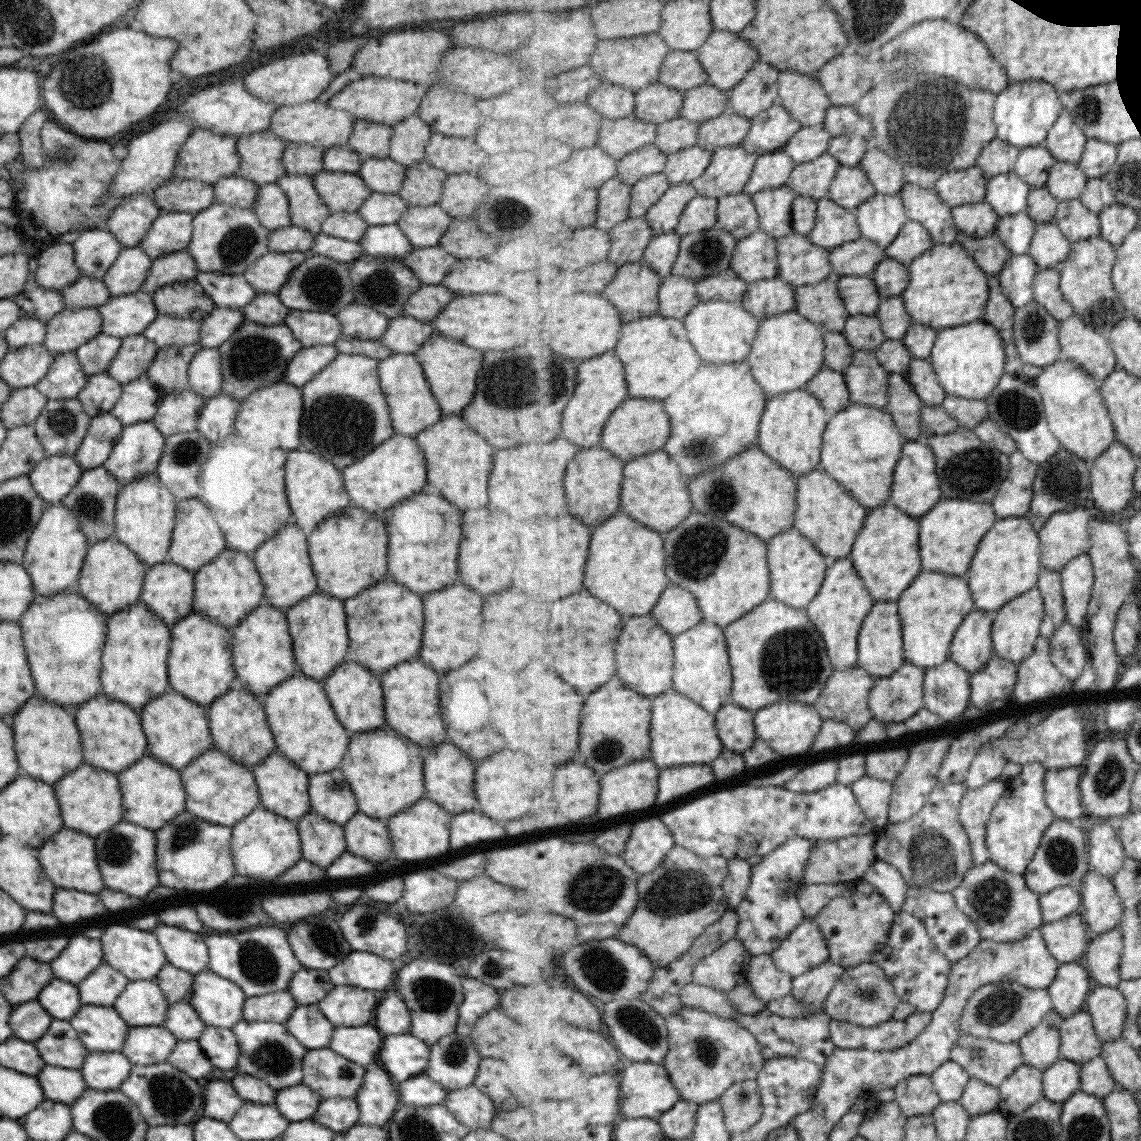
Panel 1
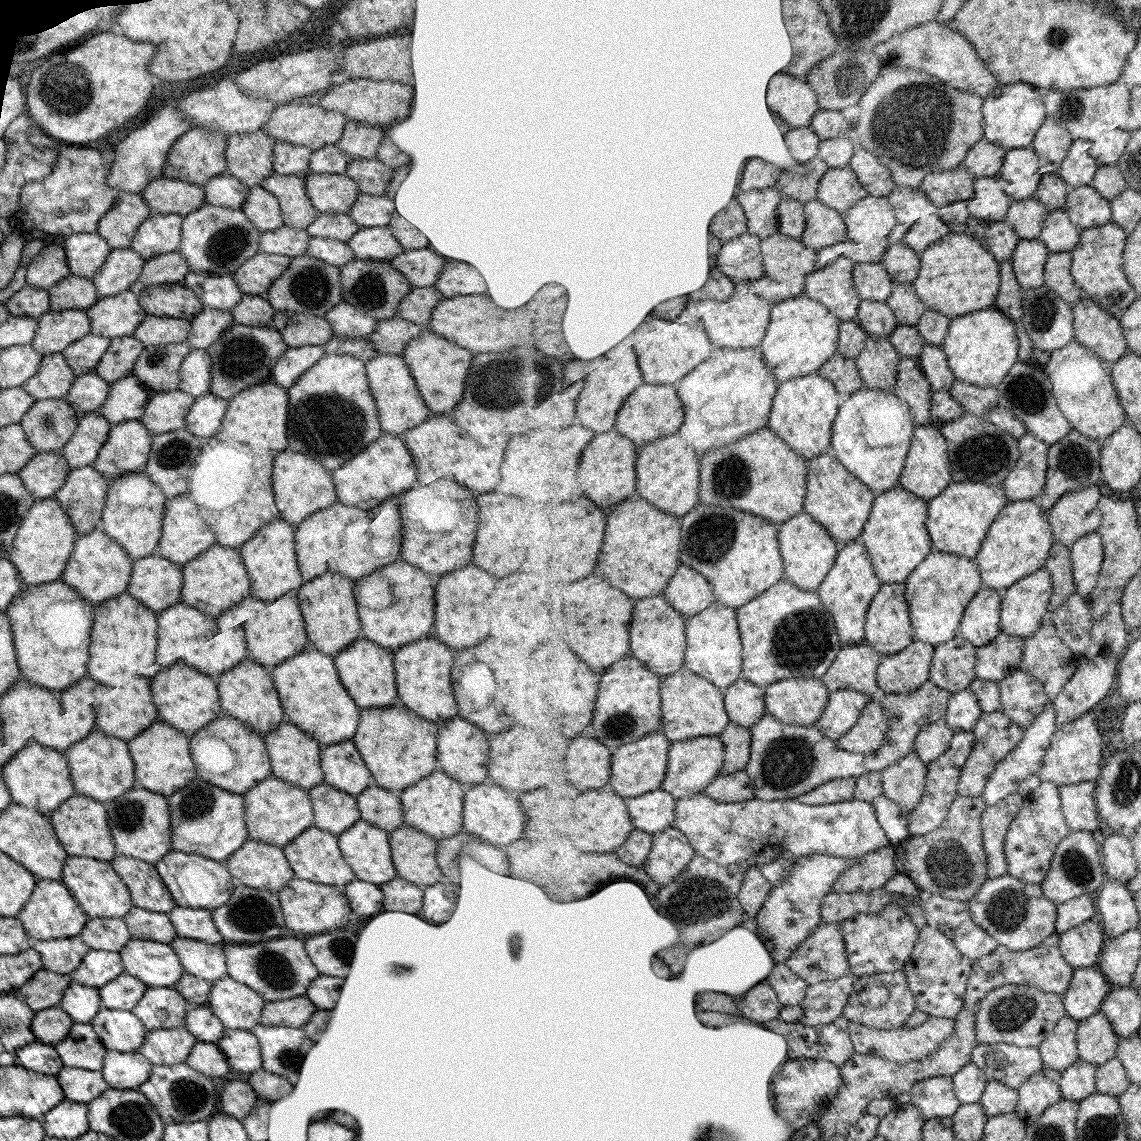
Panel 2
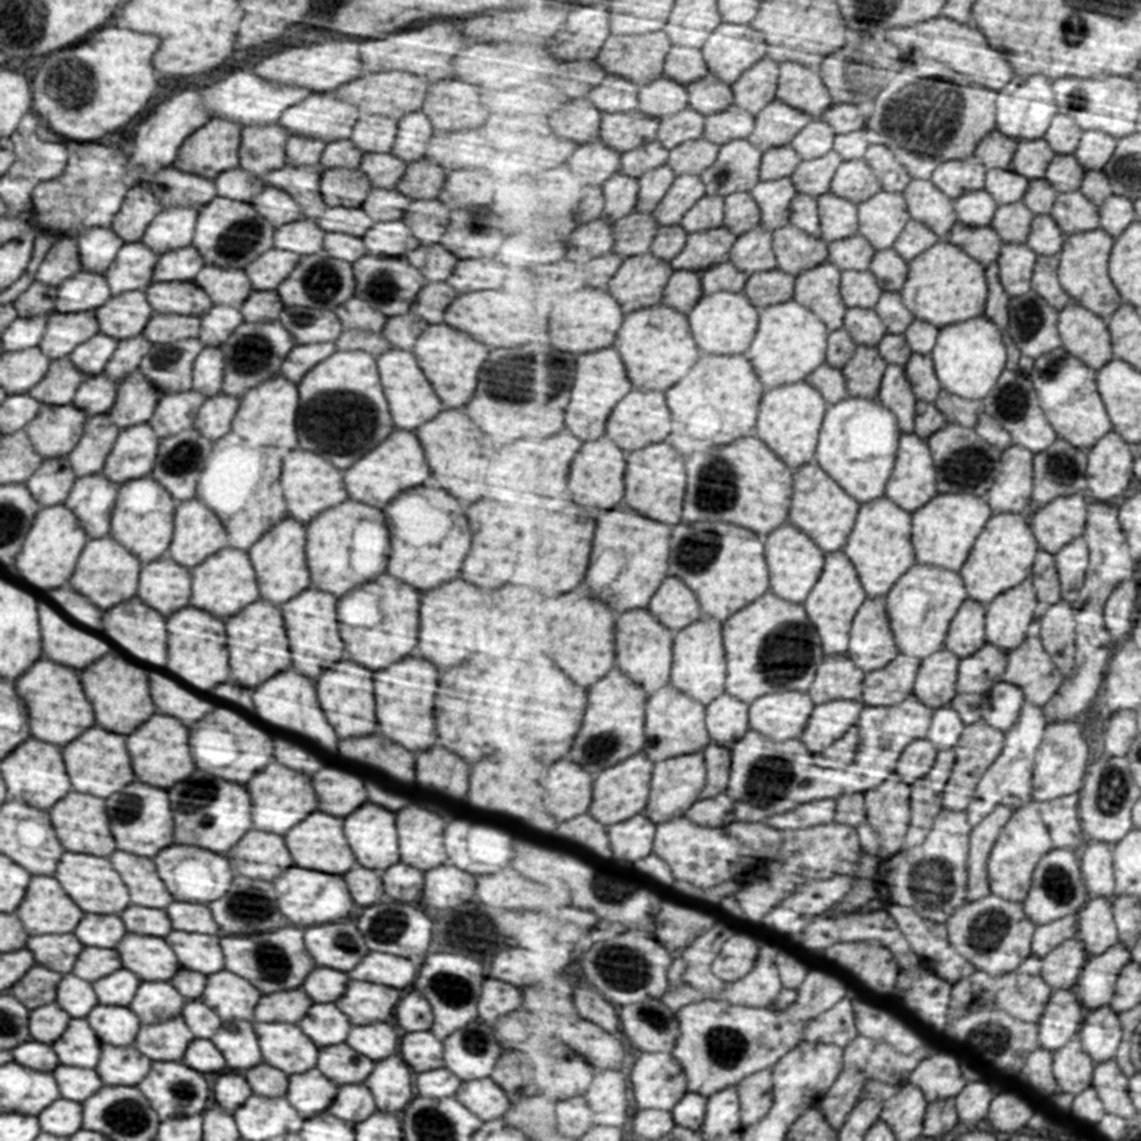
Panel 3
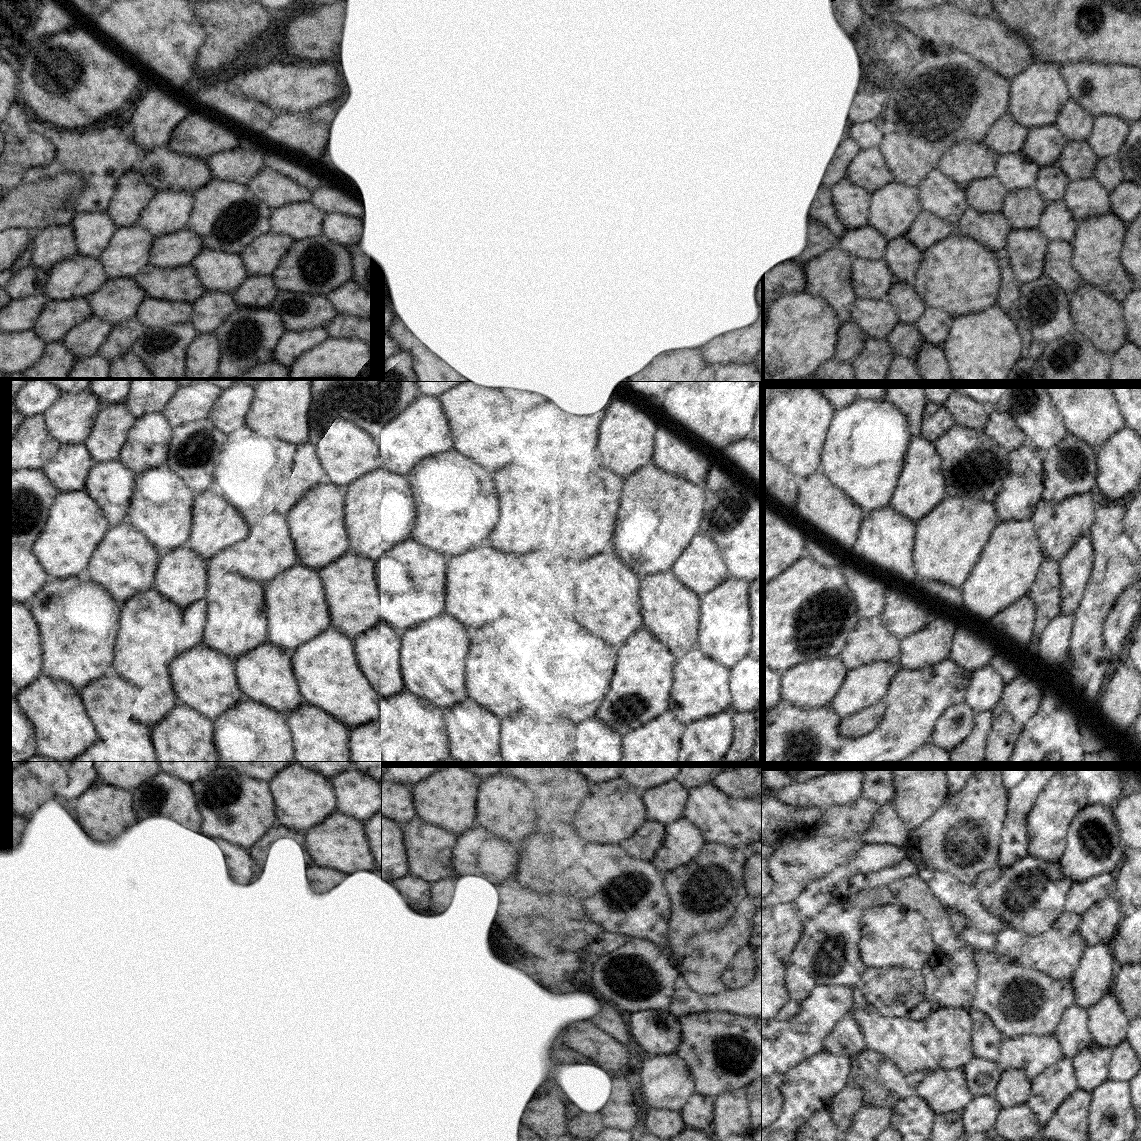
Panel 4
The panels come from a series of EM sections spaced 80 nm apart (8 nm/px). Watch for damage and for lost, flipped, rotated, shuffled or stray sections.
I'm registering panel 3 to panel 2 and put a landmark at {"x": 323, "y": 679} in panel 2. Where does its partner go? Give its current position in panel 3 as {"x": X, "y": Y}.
{"x": 301, "y": 705}

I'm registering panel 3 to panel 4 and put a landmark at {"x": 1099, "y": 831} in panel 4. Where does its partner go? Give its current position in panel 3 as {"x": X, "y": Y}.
{"x": 1062, "y": 873}

